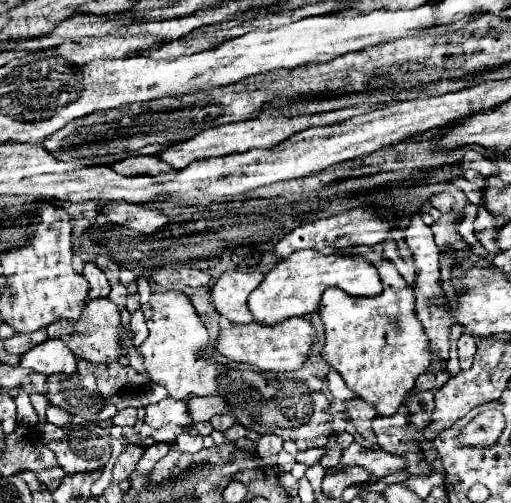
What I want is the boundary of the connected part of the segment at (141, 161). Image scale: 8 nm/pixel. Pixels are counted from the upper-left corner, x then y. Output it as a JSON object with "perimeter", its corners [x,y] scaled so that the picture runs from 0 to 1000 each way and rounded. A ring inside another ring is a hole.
{"perimeter":[[[264,310],[264,314],[249,314],[249,318],[237,318],[237,322],[225,322],[217,330],[225,342],[233,346],[260,346],[260,350],[272,350],[272,346],[307,346],[307,314],[295,314],[295,310]]]}

